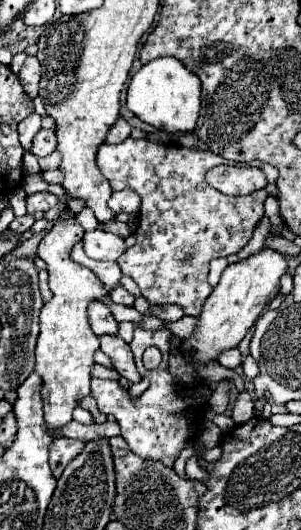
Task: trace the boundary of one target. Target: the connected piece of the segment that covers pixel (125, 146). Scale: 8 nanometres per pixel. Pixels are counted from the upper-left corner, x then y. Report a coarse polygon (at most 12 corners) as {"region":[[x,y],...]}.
{"region":[[104,143],[112,189],[142,197],[118,259],[148,303],[198,317],[210,261],[238,253],[266,191],[228,197],[212,151]]}

